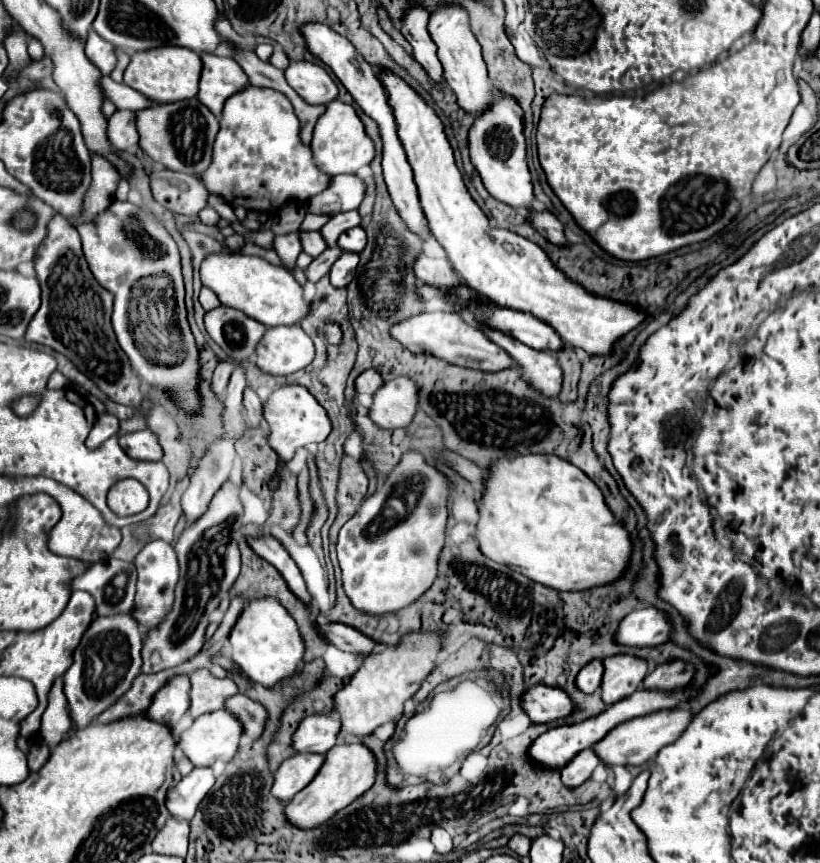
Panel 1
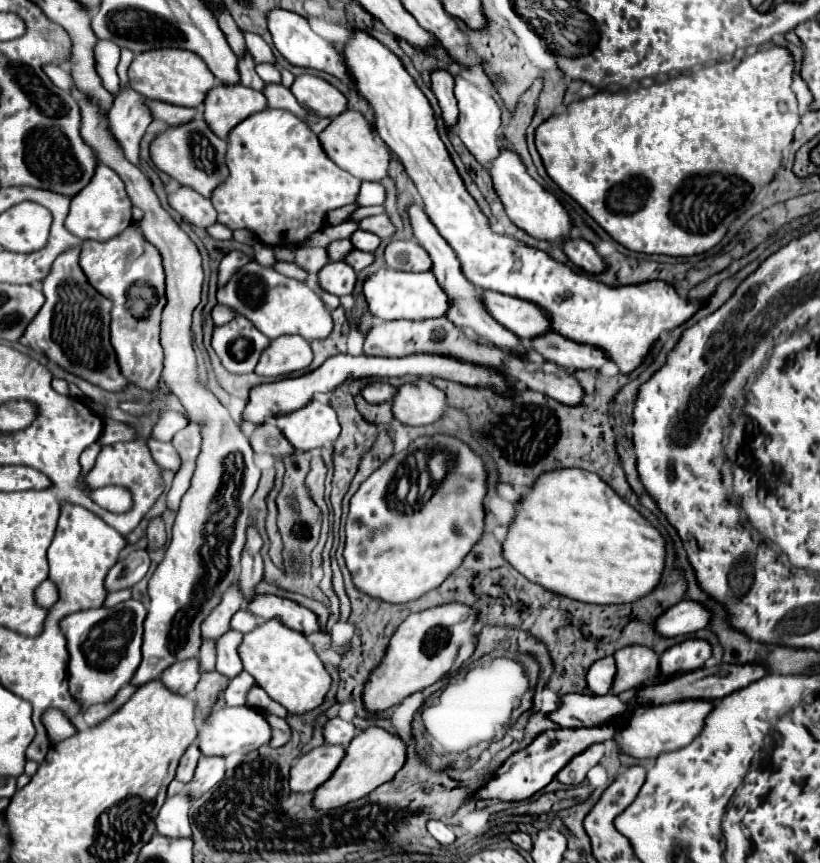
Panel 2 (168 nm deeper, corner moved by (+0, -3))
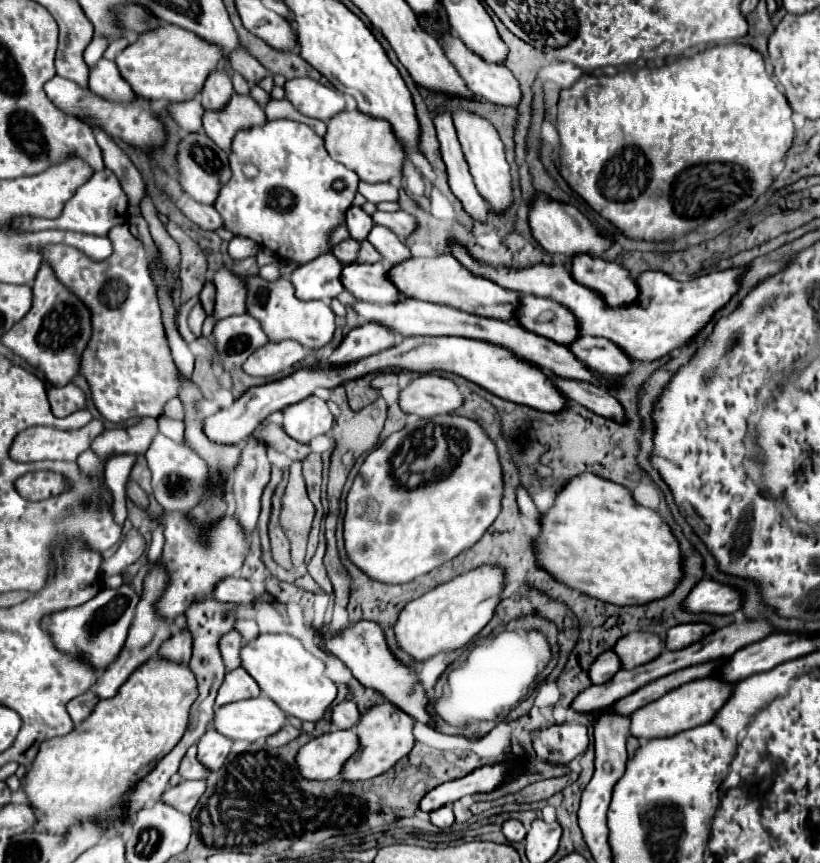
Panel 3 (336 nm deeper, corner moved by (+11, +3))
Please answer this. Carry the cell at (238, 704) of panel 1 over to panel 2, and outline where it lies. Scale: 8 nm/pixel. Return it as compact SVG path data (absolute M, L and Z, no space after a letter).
M265 714L265 718L267 718L267 722L269 722L271 730L273 730L273 738L271 738L269 746L279 748L279 746L287 744L287 740L289 740L289 736L291 736L291 732L289 732L289 724L287 724L283 718L275 716L275 714Z

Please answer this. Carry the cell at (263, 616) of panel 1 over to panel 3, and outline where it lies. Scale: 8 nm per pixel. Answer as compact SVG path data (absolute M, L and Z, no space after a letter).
M260 634L254 642L244 644L244 648L242 648L242 668L258 682L264 696L272 698L288 716L296 716L302 722L322 720L328 706L334 702L334 698L338 694L336 684L324 672L326 670L324 664L314 654L310 654L302 646L300 640L296 640L294 636L288 636L288 634Z

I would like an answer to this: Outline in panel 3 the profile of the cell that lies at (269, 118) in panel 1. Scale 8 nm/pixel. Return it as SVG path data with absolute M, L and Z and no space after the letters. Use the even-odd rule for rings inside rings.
M272 120L264 126L242 130L236 134L232 144L230 168L232 178L222 186L214 204L224 218L226 230L230 230L234 236L246 236L256 244L272 250L280 260L296 262L300 266L332 252L330 234L336 226L344 224L346 210L352 206L354 194L358 190L358 176L328 156L324 140L316 132L312 132L306 124L292 120ZM336 180L346 184L344 190L334 190L332 184Z

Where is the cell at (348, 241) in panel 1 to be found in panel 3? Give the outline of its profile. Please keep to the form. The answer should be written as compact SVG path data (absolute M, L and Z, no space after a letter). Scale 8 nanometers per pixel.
M352 206L346 212L346 226L348 226L352 238L362 242L362 240L366 240L366 236L370 232L370 228L374 226L374 222L372 222L370 214L366 214L360 206Z

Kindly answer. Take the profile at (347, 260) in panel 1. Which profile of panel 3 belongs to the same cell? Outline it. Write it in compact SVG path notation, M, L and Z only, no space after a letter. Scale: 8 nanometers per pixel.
M320 256L288 274L298 300L334 300L344 290L340 282L342 264L332 256Z

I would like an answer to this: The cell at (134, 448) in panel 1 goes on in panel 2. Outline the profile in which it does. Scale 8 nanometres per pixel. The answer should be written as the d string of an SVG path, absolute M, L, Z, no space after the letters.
M149 436L149 438L147 438L147 446L149 446L149 452L151 452L153 460L155 460L161 468L173 470L173 472L179 470L181 460L179 460L179 456L177 456L177 452L175 452L175 448L173 448L171 444L161 442L161 440Z

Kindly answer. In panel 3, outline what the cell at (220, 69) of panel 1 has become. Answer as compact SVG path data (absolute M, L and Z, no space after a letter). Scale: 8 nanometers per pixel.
M234 94L222 112L204 114L204 132L224 150L230 152L230 144L240 130L266 124L268 118L250 96Z

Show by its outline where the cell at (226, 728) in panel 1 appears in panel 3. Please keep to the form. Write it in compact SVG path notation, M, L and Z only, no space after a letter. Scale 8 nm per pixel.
M256 696L256 698L232 702L232 704L226 704L226 706L218 708L216 716L214 716L214 728L220 734L228 736L230 740L256 742L258 738L268 738L274 732L278 732L282 728L282 724L286 722L286 718L288 716L278 708L278 704L274 704L274 700L270 700L266 696Z

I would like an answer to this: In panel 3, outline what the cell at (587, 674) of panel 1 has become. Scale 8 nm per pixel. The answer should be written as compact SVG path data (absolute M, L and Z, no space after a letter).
M608 650L604 654L600 654L594 664L590 666L590 680L592 684L606 684L606 680L610 680L618 670L620 670L620 658L616 656L616 652Z

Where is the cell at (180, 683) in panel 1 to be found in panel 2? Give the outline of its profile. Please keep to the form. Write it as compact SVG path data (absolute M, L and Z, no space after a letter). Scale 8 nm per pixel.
M185 660L185 662L177 662L173 666L169 666L163 674L161 674L161 682L181 694L187 696L195 686L197 686L197 678L201 678L199 674L199 662L197 660Z

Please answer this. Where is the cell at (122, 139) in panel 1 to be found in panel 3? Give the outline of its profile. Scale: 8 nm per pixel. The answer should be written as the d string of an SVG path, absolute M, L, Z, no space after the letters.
M104 58L98 60L96 66L90 68L88 86L108 100L130 102L134 98L134 92L128 86L128 82L120 76L118 66L110 60L104 60Z

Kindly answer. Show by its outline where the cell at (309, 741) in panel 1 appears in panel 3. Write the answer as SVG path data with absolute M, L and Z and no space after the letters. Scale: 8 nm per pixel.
M344 700L338 706L334 706L332 710L332 724L334 728L340 730L348 730L352 726L356 726L360 720L360 710L352 700Z

